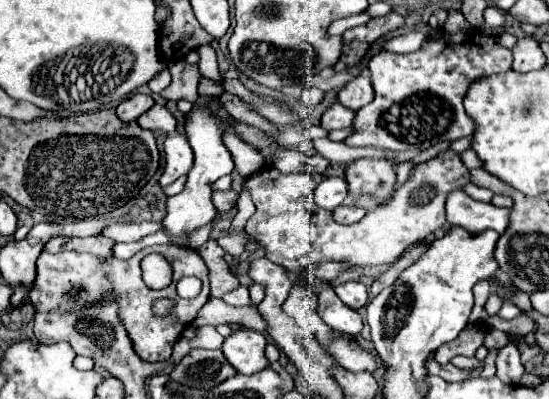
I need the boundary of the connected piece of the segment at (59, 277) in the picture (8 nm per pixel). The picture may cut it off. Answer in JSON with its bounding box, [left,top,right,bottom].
[28,245,210,361]

